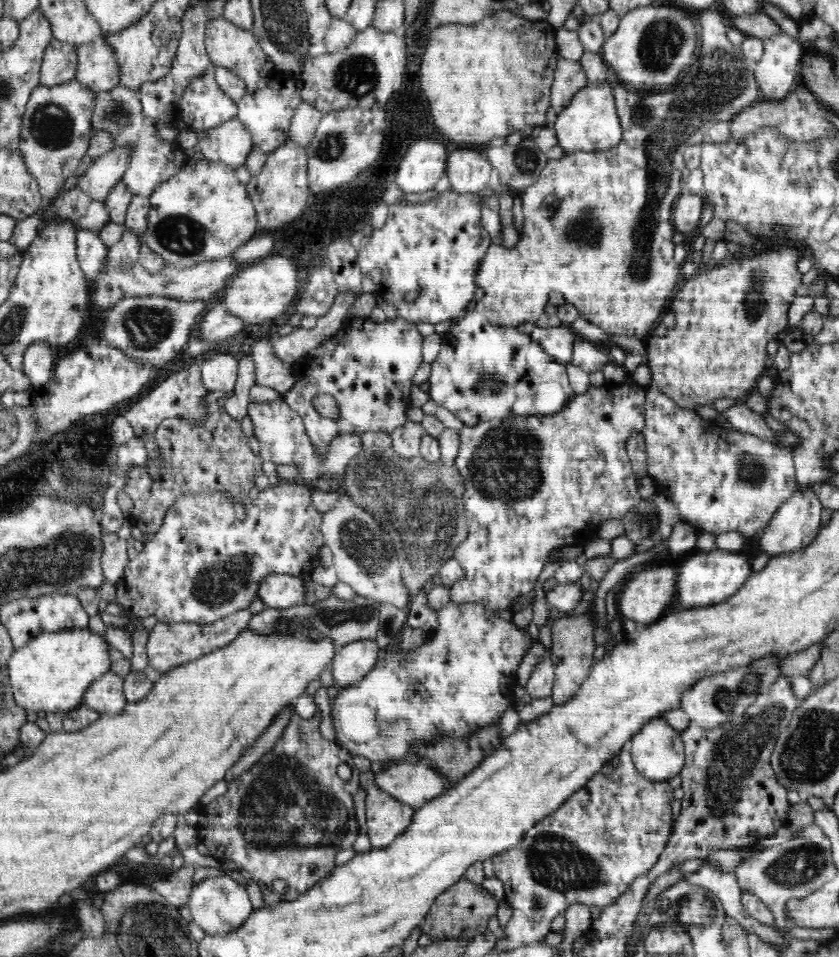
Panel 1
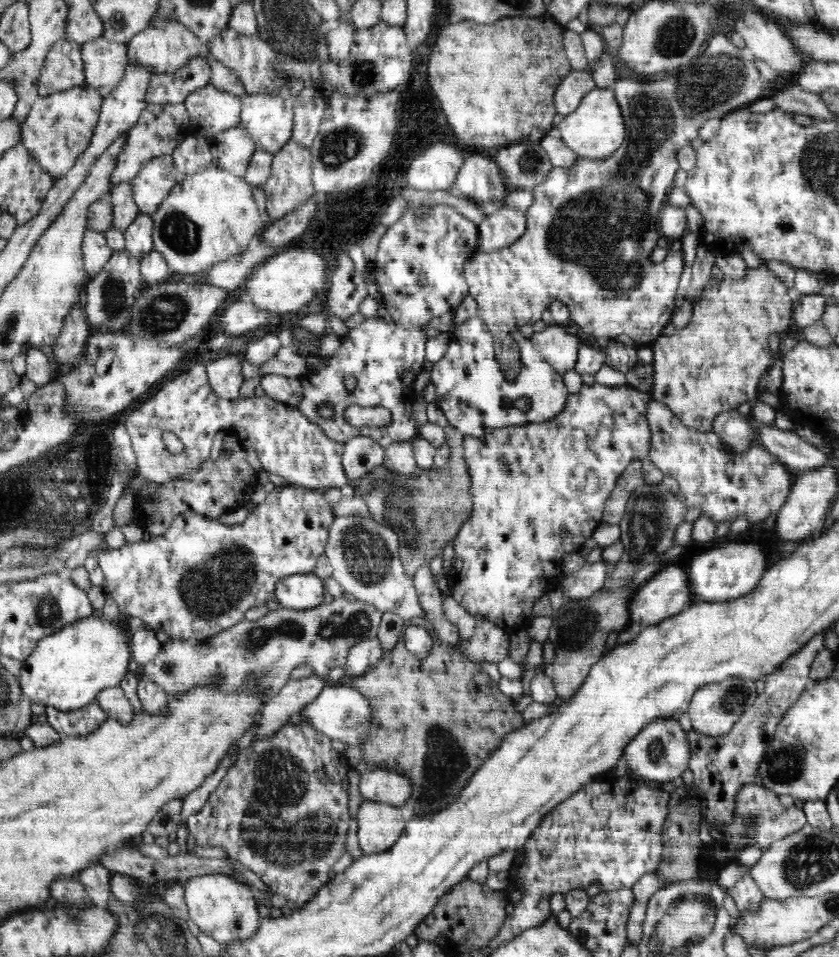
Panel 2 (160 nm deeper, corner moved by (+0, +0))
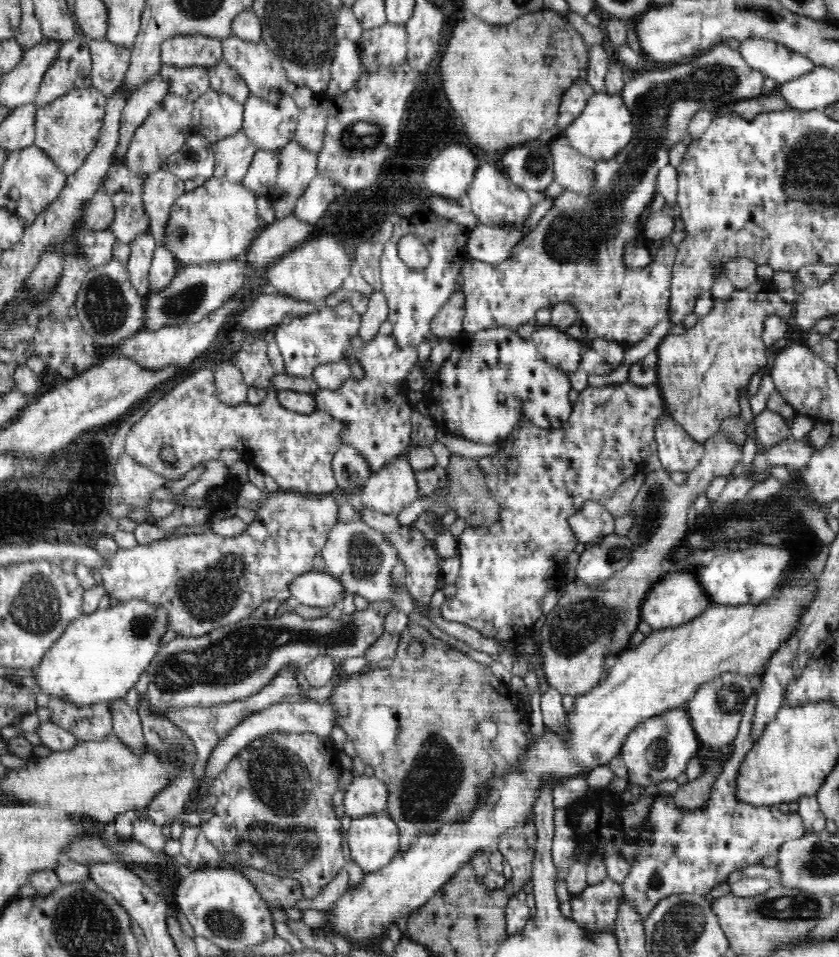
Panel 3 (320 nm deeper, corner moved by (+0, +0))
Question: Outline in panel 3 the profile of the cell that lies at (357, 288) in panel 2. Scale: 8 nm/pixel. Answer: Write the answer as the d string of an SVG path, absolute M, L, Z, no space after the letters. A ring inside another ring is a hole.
M347 302L283 322L274 332L284 361L283 372L298 378L310 378L316 366L348 359L348 352L352 350L350 340L359 332L360 324L361 315Z

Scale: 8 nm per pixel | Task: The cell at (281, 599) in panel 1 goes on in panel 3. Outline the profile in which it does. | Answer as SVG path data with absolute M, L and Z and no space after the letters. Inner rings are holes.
M317 570L296 576L288 584L288 591L293 603L323 610L340 603L345 596L344 585L338 579Z

